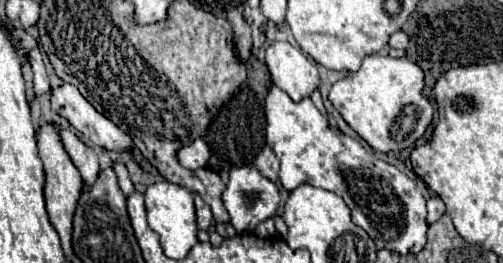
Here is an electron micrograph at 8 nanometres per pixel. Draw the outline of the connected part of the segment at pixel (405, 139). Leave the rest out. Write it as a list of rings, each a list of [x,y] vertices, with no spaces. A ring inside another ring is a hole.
[[[368,55],[362,67],[336,81],[328,99],[344,117],[344,121],[378,153],[414,147],[434,117],[432,103],[424,97],[424,73],[408,59],[392,59],[388,55]]]

